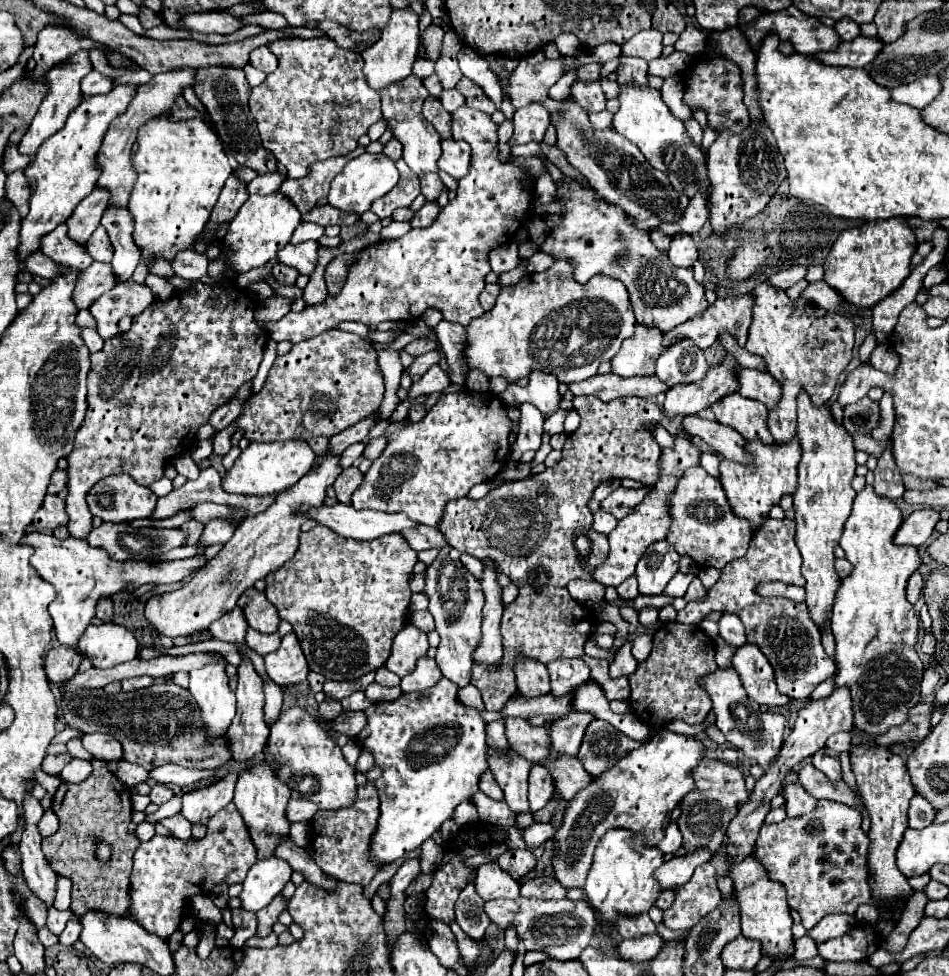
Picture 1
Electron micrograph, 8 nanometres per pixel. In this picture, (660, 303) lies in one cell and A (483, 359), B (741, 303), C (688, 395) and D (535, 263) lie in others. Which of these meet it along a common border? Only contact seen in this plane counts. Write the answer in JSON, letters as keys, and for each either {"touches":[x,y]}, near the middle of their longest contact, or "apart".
{"A":{"touches":[605,275]},"B":{"touches":[687,319]},"C":"apart","D":{"touches":[548,253]}}

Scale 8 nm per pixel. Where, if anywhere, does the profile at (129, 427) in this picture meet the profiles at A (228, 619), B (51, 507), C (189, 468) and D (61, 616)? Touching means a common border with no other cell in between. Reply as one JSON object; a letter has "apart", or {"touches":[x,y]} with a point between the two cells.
{"A":"apart","B":{"touches":[66,512]},"C":{"touches":[178,455]},"D":{"touches":[77,537]}}

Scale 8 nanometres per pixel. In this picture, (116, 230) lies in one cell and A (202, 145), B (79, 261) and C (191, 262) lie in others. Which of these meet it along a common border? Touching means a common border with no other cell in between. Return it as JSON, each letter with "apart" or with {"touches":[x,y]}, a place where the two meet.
{"A":{"touches":[133,230]},"B":"apart","C":"apart"}

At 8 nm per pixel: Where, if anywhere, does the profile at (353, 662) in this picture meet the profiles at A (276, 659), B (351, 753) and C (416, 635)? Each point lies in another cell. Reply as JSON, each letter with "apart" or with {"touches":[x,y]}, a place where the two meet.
{"A":{"touches":[302,650]},"B":"apart","C":{"touches":[393,640]}}

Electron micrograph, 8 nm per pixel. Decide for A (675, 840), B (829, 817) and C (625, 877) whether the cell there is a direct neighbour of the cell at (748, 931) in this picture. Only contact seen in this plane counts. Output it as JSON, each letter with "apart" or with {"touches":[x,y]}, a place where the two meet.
{"A":"apart","B":{"touches":[773,879]},"C":"apart"}

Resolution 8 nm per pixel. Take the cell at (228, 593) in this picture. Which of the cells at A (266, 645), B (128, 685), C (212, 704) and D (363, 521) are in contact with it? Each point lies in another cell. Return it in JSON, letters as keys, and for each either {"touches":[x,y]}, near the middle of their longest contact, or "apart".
{"A":"apart","B":"apart","C":"apart","D":{"touches":[312,509]}}

